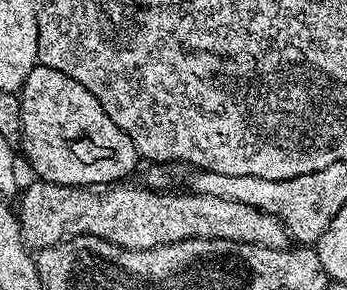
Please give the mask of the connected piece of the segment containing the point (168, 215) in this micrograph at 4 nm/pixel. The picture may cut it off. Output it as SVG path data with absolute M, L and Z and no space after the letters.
M33 180L21 192L16 214L25 244L34 249L56 245L71 237L101 237L123 249L153 249L186 239L226 239L238 243L286 249L290 234L273 213L229 197L209 193L172 193L151 188L127 189L127 184L99 191L83 186Z

